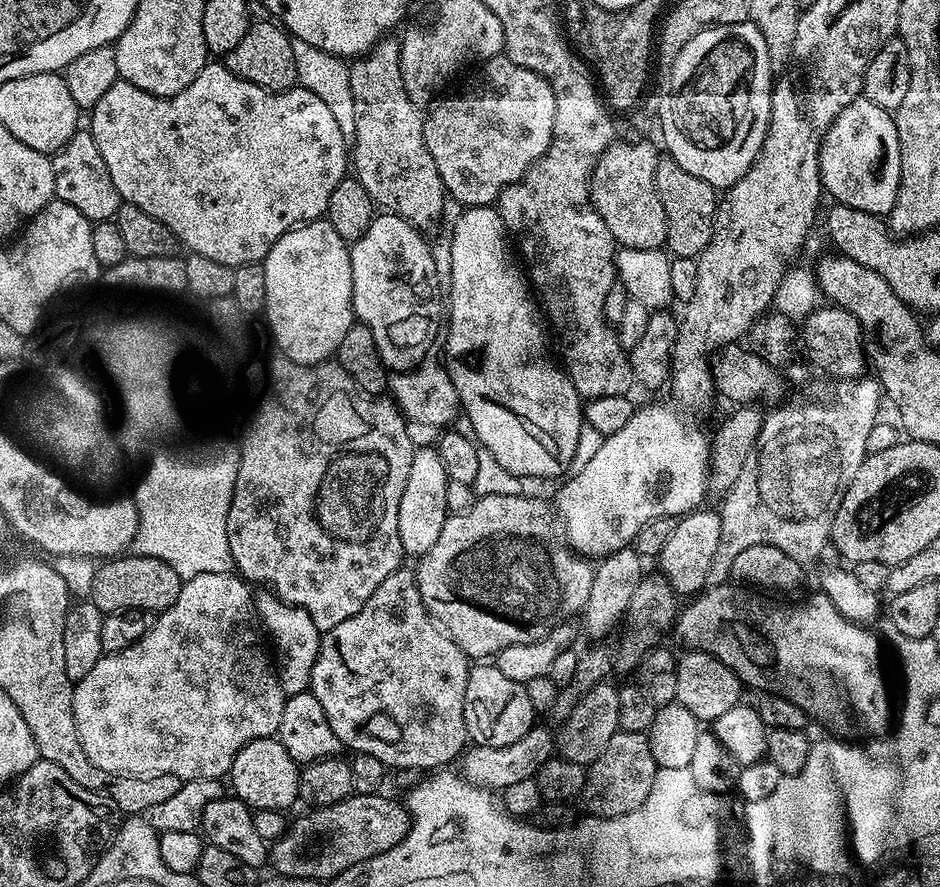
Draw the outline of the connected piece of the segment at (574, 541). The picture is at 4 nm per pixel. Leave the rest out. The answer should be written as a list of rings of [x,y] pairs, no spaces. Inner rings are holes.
[[[648,404],[645,408],[637,407],[633,411],[630,422],[626,422],[626,426],[622,426],[622,430],[616,431],[614,434],[604,437],[602,446],[598,446],[594,458],[590,462],[586,462],[586,466],[582,466],[580,472],[572,472],[560,488],[560,493],[556,496],[556,504],[554,500],[554,512],[562,521],[562,536],[569,548],[573,552],[580,553],[585,558],[603,558],[609,556],[611,552],[617,552],[620,548],[629,547],[635,541],[638,530],[642,530],[642,526],[646,526],[646,522],[650,522],[650,518],[662,518],[663,516],[682,517],[690,512],[697,511],[701,507],[700,504],[704,500],[704,496],[709,495],[708,491],[708,469],[712,459],[712,445],[710,443],[709,433],[704,433],[696,424],[691,424],[686,417],[680,412],[675,412],[668,404]]]

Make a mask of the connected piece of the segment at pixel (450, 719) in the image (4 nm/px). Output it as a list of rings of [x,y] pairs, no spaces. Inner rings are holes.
[[[401,566],[394,574],[390,574],[390,578],[386,578],[386,582],[382,582],[382,586],[378,586],[378,590],[374,590],[374,594],[370,594],[370,598],[366,598],[362,610],[358,610],[358,614],[354,614],[354,618],[346,618],[346,622],[338,622],[338,626],[334,626],[334,630],[321,635],[318,658],[314,662],[312,671],[310,691],[322,705],[322,714],[326,714],[326,722],[330,722],[330,730],[334,730],[334,734],[338,734],[341,745],[347,751],[349,748],[349,753],[371,754],[374,758],[378,758],[378,762],[382,762],[385,769],[388,770],[392,770],[392,768],[440,770],[451,765],[448,763],[452,759],[453,763],[465,751],[466,745],[469,743],[466,718],[464,717],[464,695],[466,694],[466,678],[469,667],[469,657],[465,656],[464,651],[451,640],[447,632],[429,616],[428,611],[424,608],[424,604],[420,600],[420,592],[416,589],[415,571],[411,567]]]

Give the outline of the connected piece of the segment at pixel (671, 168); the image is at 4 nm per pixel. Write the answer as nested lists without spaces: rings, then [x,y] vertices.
[[[667,154],[661,155],[656,161],[654,186],[666,214],[667,251],[676,258],[699,257],[700,252],[706,250],[710,242],[710,234],[714,234],[717,189],[712,188],[710,182],[702,182],[702,178],[690,174],[690,170],[678,166],[678,162],[674,162]]]

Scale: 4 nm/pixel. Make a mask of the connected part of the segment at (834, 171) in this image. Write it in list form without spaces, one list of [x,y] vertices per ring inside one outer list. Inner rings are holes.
[[[858,98],[834,118],[820,144],[820,183],[837,204],[884,218],[898,198],[900,151],[893,113]]]

